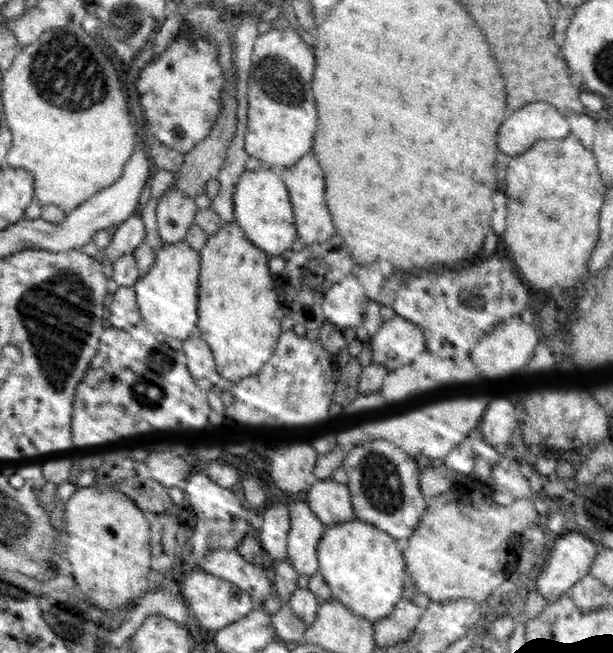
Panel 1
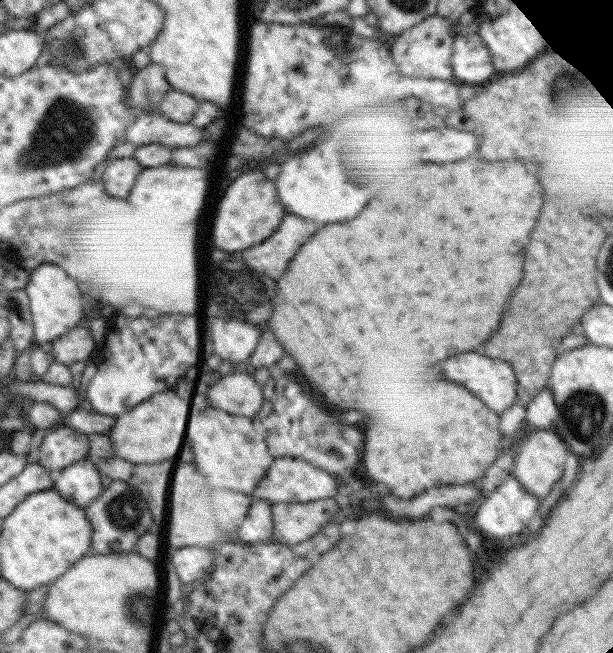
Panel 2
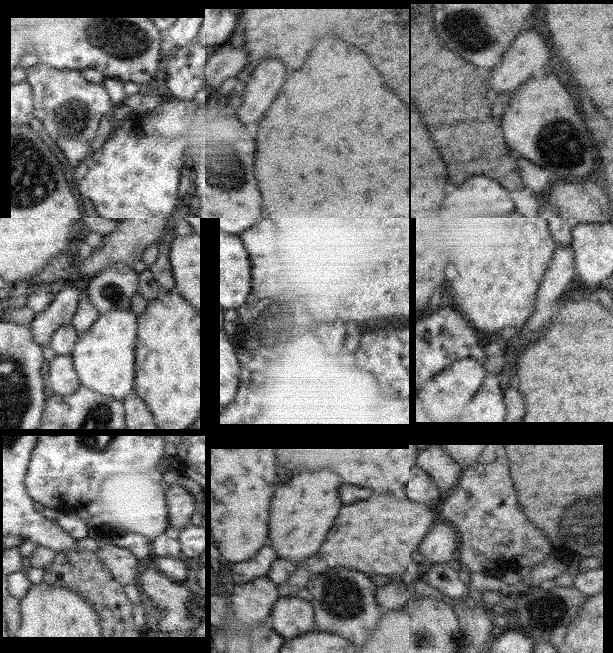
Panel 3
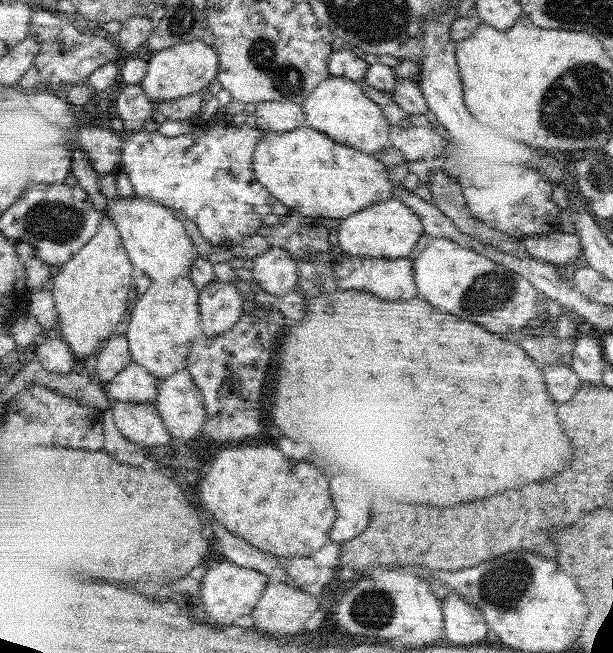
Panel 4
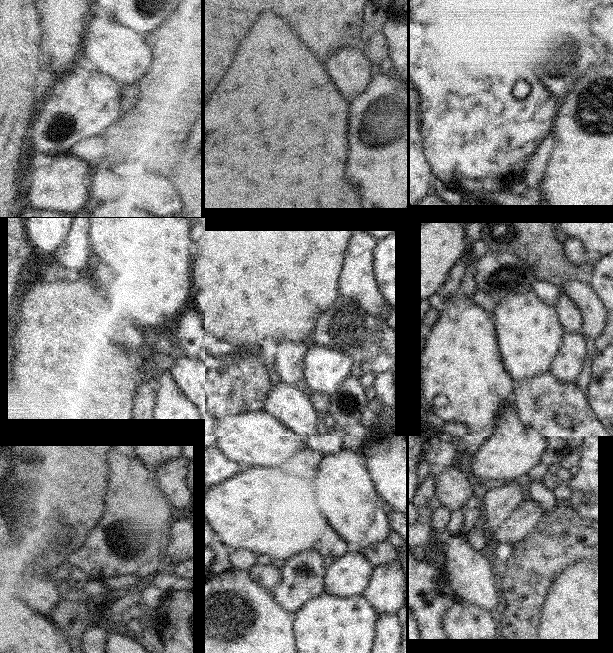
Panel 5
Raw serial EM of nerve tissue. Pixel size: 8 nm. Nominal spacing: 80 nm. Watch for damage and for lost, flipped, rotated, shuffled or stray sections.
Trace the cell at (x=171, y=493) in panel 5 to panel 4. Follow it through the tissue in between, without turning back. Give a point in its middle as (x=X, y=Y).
(x=133, y=385)

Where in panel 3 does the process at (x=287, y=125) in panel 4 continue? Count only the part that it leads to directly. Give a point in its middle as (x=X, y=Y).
(x=140, y=423)

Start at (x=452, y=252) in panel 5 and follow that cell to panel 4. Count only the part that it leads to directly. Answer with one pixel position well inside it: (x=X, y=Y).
(x=389, y=230)

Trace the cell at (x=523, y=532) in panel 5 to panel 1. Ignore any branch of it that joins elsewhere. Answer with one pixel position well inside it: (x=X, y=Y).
(x=171, y=470)

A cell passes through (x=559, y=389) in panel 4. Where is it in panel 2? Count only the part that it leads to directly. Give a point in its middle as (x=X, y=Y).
(x=440, y=145)

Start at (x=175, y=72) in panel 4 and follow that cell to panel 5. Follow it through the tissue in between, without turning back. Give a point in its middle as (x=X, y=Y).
(x=507, y=454)

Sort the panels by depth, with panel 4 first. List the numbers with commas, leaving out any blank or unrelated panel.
4, 1, 3, 2, 5

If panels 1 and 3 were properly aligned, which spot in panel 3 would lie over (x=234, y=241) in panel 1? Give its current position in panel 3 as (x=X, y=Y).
(x=175, y=300)

